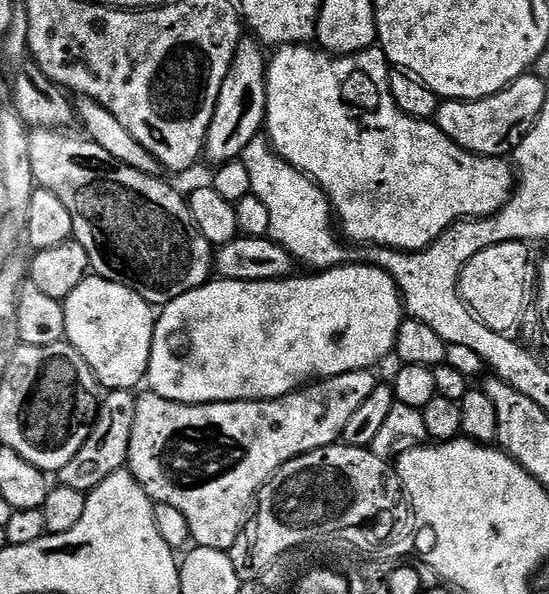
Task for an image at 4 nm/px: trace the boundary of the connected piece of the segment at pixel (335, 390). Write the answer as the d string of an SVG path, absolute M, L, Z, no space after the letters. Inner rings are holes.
M363 369L346 375L323 378L319 383L309 383L301 388L286 394L285 397L270 399L269 401L219 401L213 405L183 405L170 399L162 399L157 393L151 391L141 392L136 398L136 410L134 411L134 431L130 431L130 451L128 452L128 472L134 475L134 479L146 491L146 495L156 505L169 505L182 511L186 515L186 523L190 527L190 538L199 547L210 547L211 549L222 549L231 551L240 538L240 532L250 516L250 510L257 500L260 488L273 477L283 465L298 455L306 455L315 449L321 449L327 445L337 444L343 435L343 429L354 411L362 406L369 398L378 384L375 372Z

